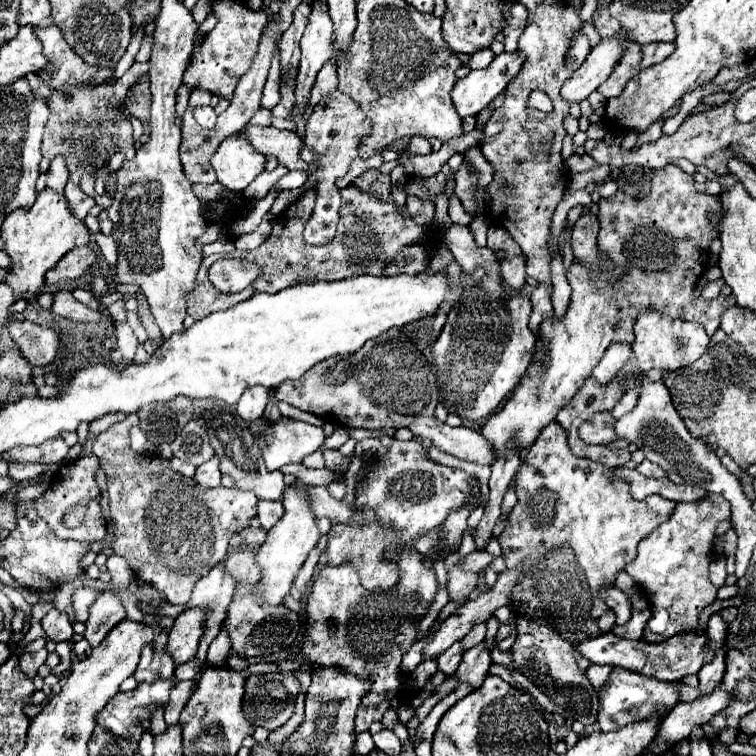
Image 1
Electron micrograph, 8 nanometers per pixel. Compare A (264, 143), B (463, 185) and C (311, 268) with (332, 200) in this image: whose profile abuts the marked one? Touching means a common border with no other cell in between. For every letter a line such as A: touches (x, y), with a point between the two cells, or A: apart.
A: touches (304, 158)
B: apart
C: touches (311, 215)

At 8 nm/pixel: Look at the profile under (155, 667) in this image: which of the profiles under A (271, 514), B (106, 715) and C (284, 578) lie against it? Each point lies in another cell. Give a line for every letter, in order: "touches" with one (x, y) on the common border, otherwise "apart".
A: apart
B: touches (155, 680)
C: apart

